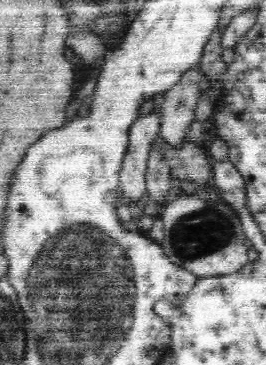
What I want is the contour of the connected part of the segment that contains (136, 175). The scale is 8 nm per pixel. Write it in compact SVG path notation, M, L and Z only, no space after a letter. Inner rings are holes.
M159 109L138 117L129 127L127 153L122 161L119 187L129 201L146 196L146 171L151 145L160 136Z

